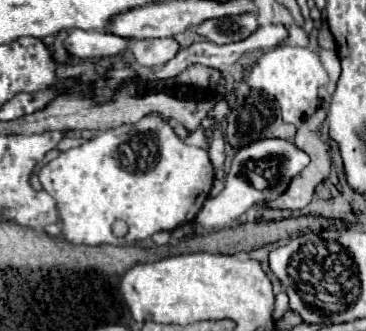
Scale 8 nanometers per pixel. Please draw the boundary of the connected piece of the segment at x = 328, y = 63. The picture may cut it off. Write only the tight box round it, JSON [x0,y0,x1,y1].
[319,47,341,91]

